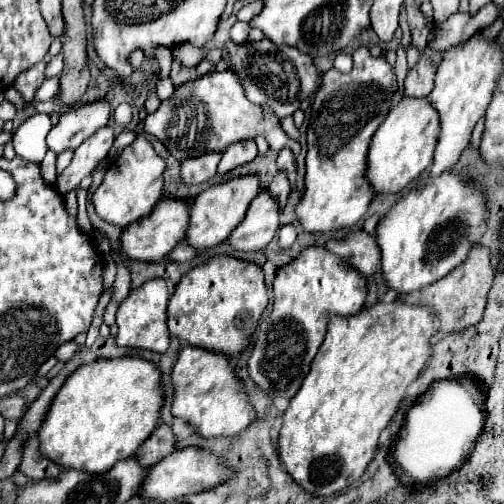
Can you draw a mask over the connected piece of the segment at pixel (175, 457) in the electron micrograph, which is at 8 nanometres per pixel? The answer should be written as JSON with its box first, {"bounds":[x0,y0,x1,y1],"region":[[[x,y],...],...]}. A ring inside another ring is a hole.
{"bounds":[138,447,232,501],"region":[[[196,447],[176,449],[176,451],[172,451],[172,455],[166,455],[164,459],[160,459],[160,463],[154,463],[152,467],[148,467],[148,479],[146,479],[144,487],[140,489],[138,497],[170,501],[170,499],[178,499],[178,497],[184,497],[190,493],[200,493],[200,491],[212,489],[216,485],[222,485],[230,477],[232,477],[232,469],[226,469],[224,463],[214,453],[210,453],[206,449],[196,449]]]}

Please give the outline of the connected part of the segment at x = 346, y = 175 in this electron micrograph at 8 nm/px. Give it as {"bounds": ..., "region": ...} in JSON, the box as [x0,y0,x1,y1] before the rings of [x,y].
{"bounds":[296,47,396,233],"region":[[[368,47],[356,49],[352,57],[352,71],[326,71],[322,89],[312,99],[304,195],[296,205],[296,217],[304,233],[328,233],[352,227],[368,211],[368,205],[374,199],[374,193],[364,179],[366,155],[374,131],[390,113],[396,97],[394,73],[386,59],[372,57]]]}

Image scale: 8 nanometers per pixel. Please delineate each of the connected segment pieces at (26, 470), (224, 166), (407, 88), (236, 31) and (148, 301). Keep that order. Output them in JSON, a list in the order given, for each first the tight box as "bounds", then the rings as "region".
[{"bounds":[18,435,62,481],"region":[[[30,435],[24,441],[24,453],[22,453],[22,463],[18,467],[28,479],[32,481],[40,481],[40,479],[52,479],[56,477],[62,467],[58,467],[54,461],[46,459],[40,455],[38,451],[38,437]]]},{"bounds":[218,141,258,175],"region":[[[242,141],[242,143],[234,143],[230,145],[224,155],[222,155],[222,161],[218,165],[218,175],[224,175],[244,163],[250,163],[254,161],[258,155],[256,151],[256,143],[254,141]]]},{"bounds":[404,57,434,97],"region":[[[420,57],[418,65],[408,71],[406,83],[404,83],[404,95],[406,97],[428,97],[434,87],[434,67],[426,57]]]},{"bounds":[230,21,250,43],"region":[[[236,21],[230,29],[230,39],[234,43],[242,43],[246,37],[248,37],[248,31],[250,31],[250,25],[248,23],[242,23],[242,21]]]},{"bounds":[116,279,170,353],"region":[[[152,279],[146,281],[142,287],[132,289],[130,295],[122,301],[118,313],[116,313],[116,343],[122,347],[136,347],[136,349],[150,349],[156,353],[164,353],[170,345],[170,335],[166,327],[166,305],[168,305],[170,293],[164,279]]]}]

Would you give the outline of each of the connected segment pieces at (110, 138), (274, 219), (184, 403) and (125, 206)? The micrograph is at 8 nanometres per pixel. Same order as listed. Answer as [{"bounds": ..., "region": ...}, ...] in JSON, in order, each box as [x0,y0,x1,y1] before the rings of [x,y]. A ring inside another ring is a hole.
[{"bounds":[56,125,114,193],"region":[[[110,125],[98,129],[92,137],[88,137],[76,151],[72,163],[64,169],[64,173],[58,177],[56,187],[60,193],[68,193],[72,189],[78,189],[80,181],[88,177],[106,157],[114,143],[114,129]]]},{"bounds":[228,189,280,251],"region":[[[262,189],[250,203],[244,221],[230,233],[228,243],[238,251],[260,251],[280,229],[278,203]]]},{"bounds":[170,345,256,439],"region":[[[186,345],[172,367],[170,379],[174,387],[172,415],[192,425],[204,439],[238,435],[256,419],[256,413],[248,403],[248,395],[240,389],[240,381],[230,359],[220,353]]]},{"bounds":[94,135,164,227],"region":[[[138,135],[132,145],[128,145],[122,155],[114,161],[110,171],[106,171],[104,181],[94,191],[94,207],[96,213],[118,227],[128,227],[130,223],[146,217],[158,199],[162,197],[162,171],[164,171],[164,159],[154,153],[154,147],[150,145],[144,135]]]}]

